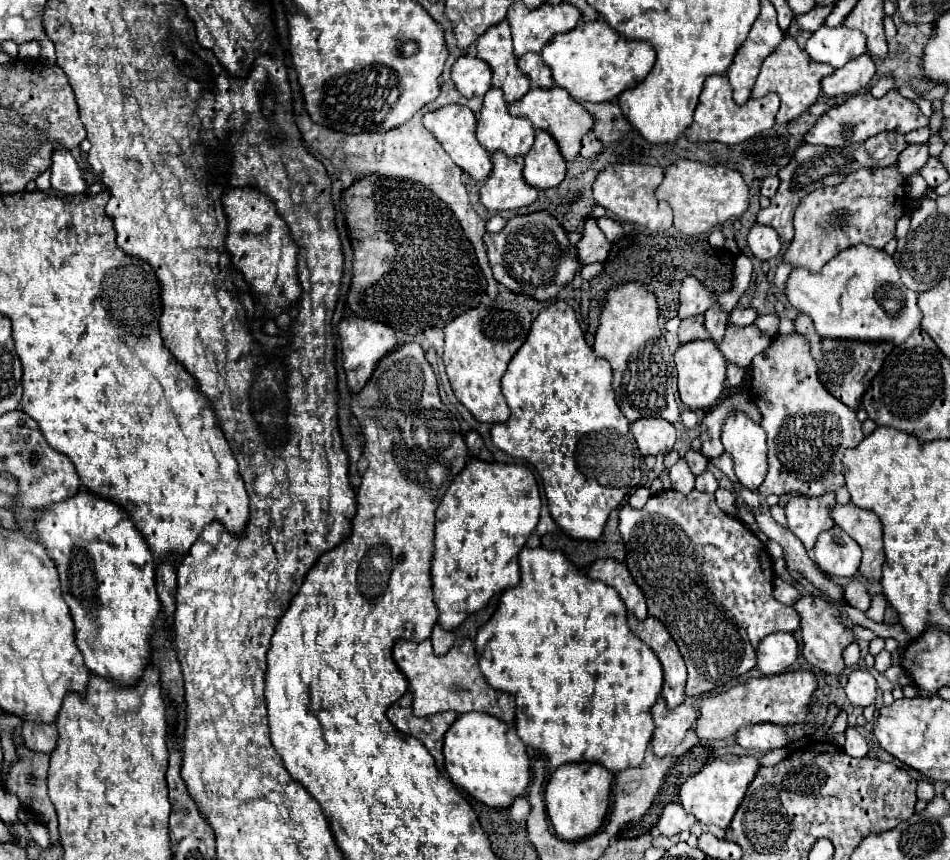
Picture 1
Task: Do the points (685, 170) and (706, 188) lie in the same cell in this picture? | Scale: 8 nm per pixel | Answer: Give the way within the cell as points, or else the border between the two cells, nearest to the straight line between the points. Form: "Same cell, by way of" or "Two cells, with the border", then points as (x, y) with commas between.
Same cell, by way of (692, 177)

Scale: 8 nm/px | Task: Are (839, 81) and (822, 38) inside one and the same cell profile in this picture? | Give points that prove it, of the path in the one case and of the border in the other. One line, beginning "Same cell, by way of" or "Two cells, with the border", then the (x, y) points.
Two cells, with the border (836, 70), (840, 69), (841, 67), (844, 67), (845, 63), (848, 63), (849, 61), (852, 61), (856, 58), (860, 58), (861, 55), (868, 54)

